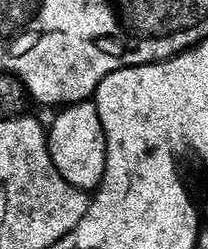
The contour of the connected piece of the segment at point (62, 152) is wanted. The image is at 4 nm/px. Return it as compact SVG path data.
M91 101L79 102L77 106L61 109L47 131L48 154L52 158L52 168L62 180L69 182L76 190L92 192L99 187L106 172L108 145L95 105Z

